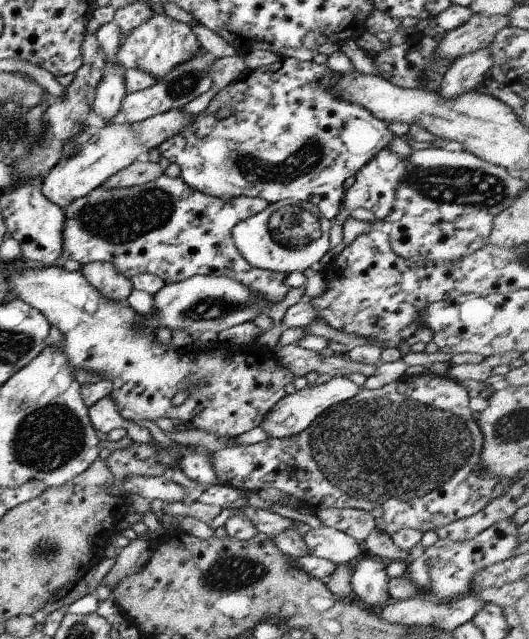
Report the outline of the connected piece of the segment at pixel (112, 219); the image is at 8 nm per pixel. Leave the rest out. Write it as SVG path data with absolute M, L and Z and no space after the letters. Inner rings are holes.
M164 173L155 180L134 187L108 189L99 185L97 189L75 199L63 209L62 254L57 258L58 264L63 264L66 259L75 260L81 266L103 261L111 263L125 278L151 273L167 285L195 275L227 277L242 283L265 301L281 302L289 290L283 284L286 275L279 271L271 272L252 267L239 254L232 239L234 225L262 211L267 205L268 202L259 197L212 197L192 189L181 177L170 178Z

